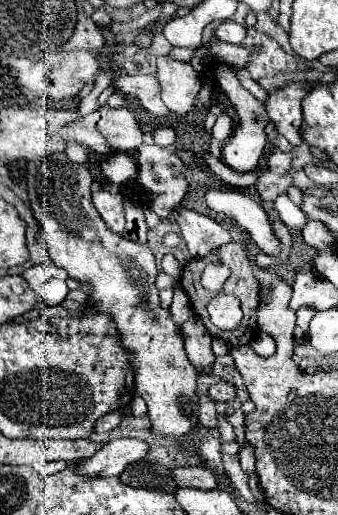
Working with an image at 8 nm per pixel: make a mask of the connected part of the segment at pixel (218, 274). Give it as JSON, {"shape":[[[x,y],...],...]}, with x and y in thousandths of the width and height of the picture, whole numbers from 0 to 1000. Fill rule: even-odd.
{"shape":[[[618,509],[601,528],[601,559],[618,567],[654,567],[666,544],[678,536],[678,520],[660,509]]]}

